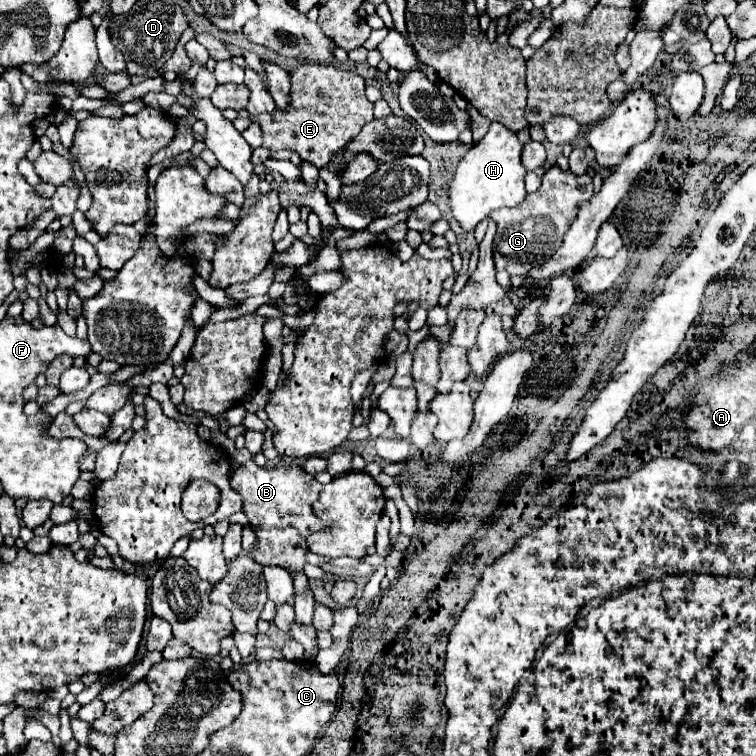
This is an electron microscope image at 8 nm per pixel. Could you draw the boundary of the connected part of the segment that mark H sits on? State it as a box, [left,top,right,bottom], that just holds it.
[450,123,526,231]

